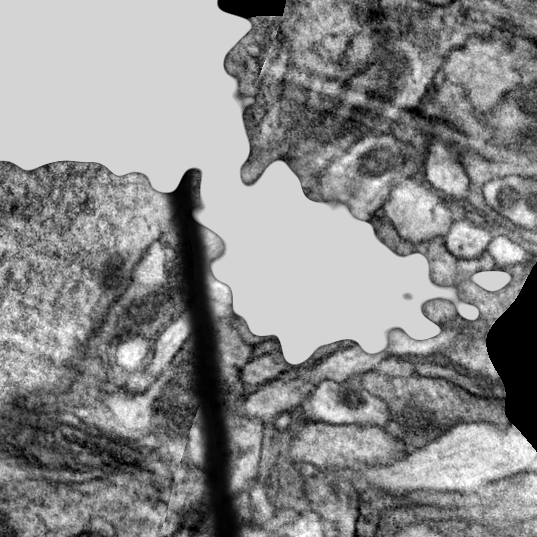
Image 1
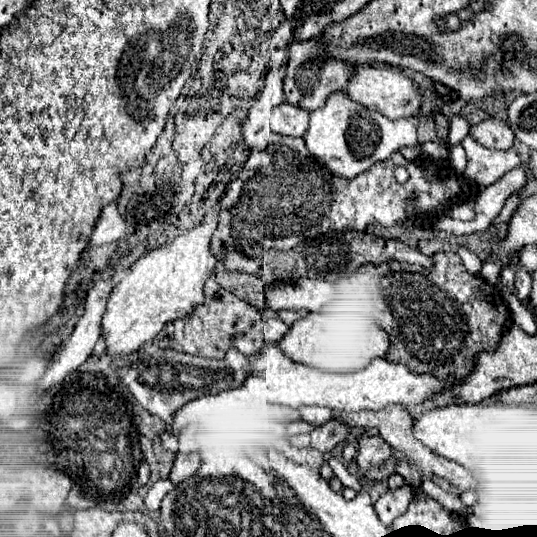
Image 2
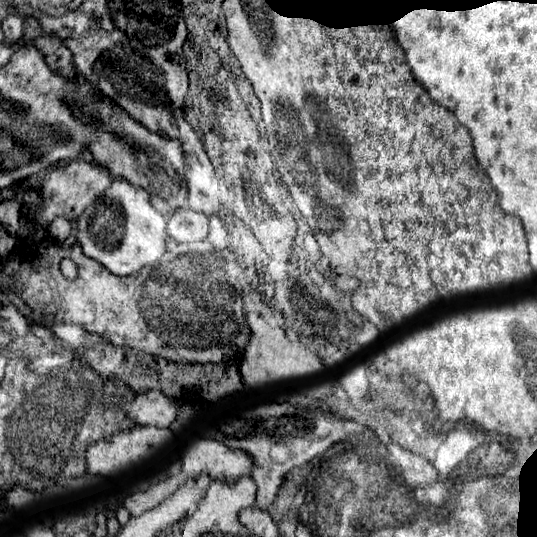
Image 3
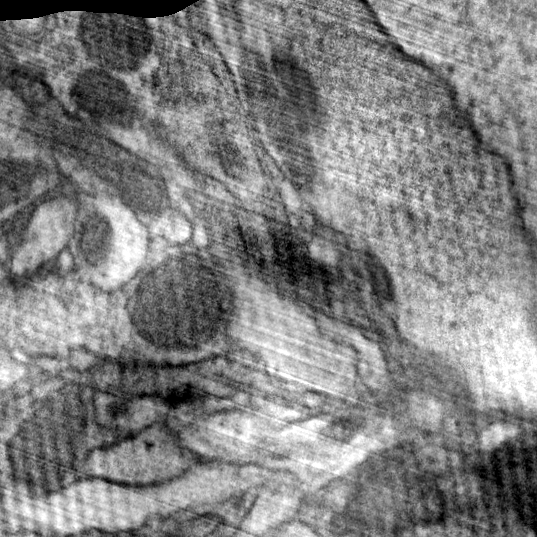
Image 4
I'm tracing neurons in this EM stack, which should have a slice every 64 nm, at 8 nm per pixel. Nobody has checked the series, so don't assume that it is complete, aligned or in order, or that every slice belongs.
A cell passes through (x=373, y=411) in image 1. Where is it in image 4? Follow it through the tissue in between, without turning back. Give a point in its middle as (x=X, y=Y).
(x=110, y=411)

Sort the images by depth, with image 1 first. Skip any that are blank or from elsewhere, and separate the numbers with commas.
1, 4, 3, 2

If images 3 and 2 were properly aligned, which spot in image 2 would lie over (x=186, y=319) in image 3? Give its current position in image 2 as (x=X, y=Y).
(x=290, y=208)

